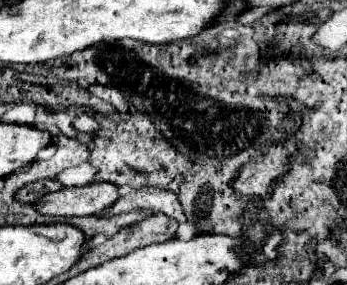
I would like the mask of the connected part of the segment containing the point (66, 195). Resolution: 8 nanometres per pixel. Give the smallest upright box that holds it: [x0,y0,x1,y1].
[36,181,120,215]

